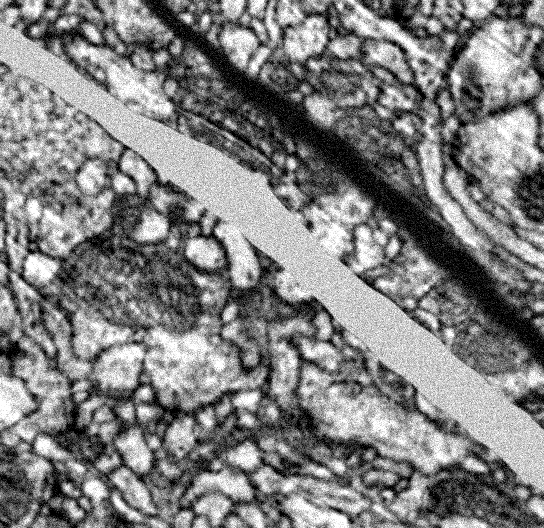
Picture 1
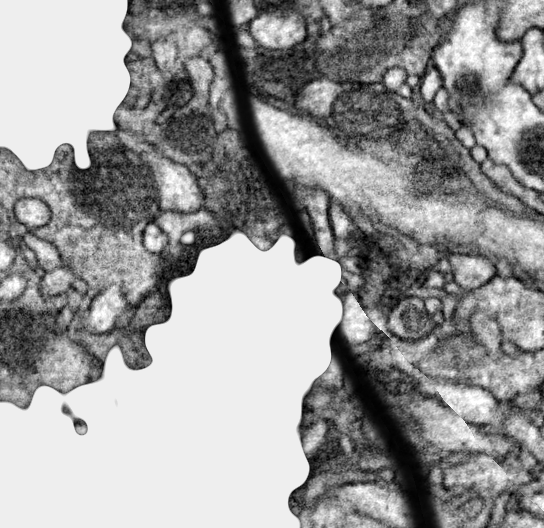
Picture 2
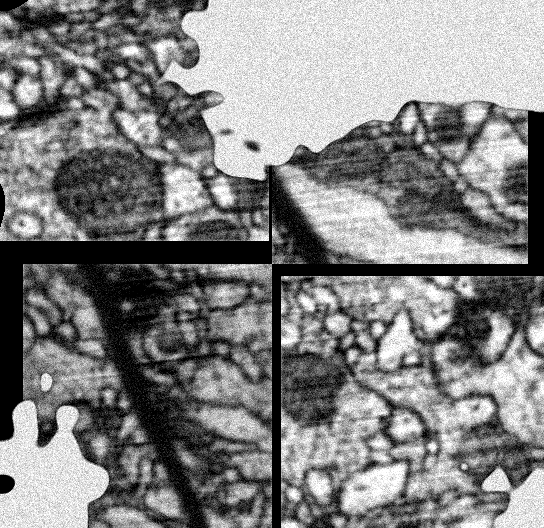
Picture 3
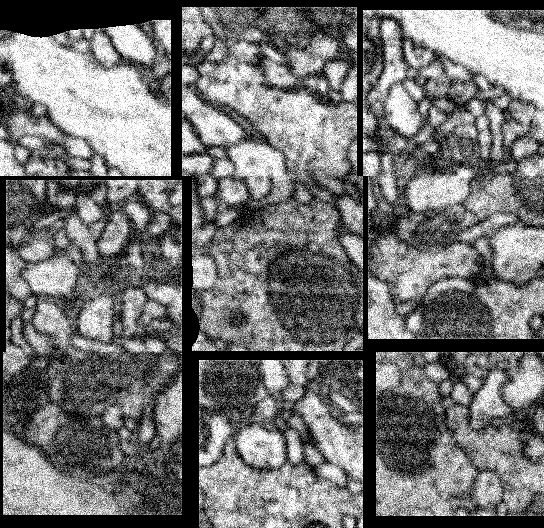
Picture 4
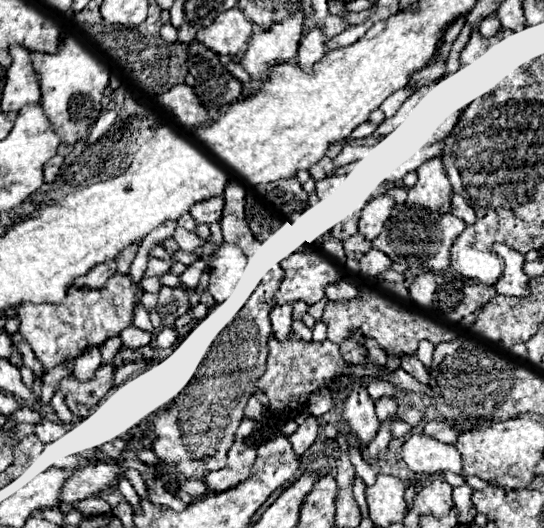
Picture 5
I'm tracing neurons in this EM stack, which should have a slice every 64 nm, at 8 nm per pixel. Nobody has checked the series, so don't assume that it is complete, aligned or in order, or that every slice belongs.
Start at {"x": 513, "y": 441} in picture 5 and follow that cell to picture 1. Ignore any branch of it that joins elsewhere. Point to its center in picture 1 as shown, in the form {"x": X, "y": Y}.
{"x": 136, "y": 495}

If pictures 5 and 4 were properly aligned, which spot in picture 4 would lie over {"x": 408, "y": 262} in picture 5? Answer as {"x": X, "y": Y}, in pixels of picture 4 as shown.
{"x": 235, "y": 406}

